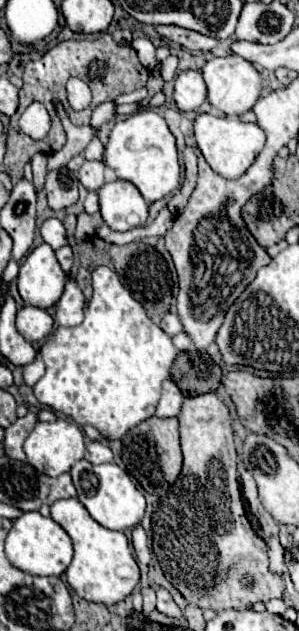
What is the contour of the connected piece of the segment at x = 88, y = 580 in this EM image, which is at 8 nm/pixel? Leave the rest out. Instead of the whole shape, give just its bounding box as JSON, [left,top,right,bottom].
[50,499,140,605]

